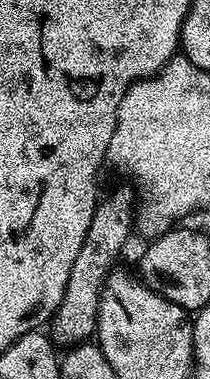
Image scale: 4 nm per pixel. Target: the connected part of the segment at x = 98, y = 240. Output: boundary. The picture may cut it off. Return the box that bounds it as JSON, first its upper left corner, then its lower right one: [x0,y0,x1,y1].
[52,185,135,348]

